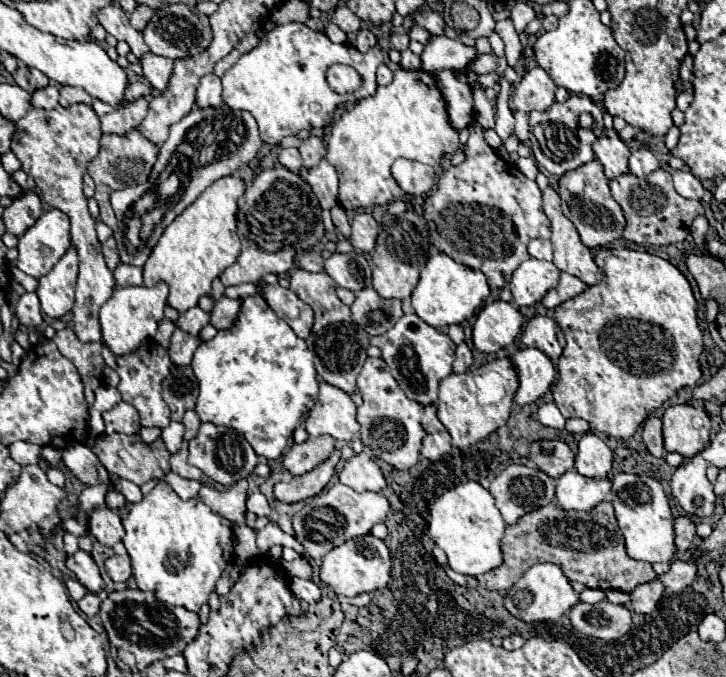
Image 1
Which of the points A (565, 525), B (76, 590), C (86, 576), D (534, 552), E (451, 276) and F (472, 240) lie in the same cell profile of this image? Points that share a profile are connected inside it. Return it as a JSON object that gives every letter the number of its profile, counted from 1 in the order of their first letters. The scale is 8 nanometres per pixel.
{"A":1,"B":2,"C":3,"D":1,"E":4,"F":5}

